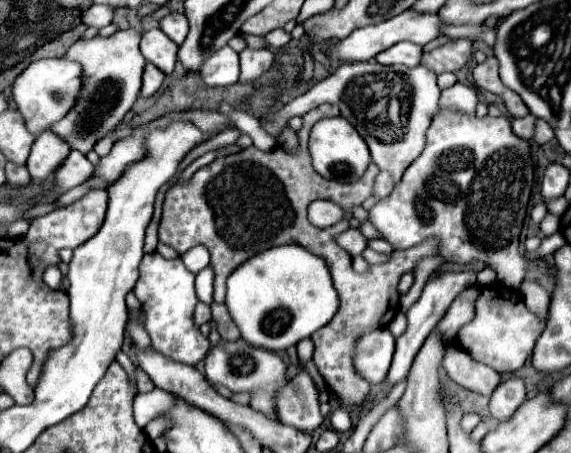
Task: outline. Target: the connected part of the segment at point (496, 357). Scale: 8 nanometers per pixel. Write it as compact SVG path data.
M500 282L480 288L480 296L474 302L474 318L458 330L456 342L474 360L494 368L496 372L516 372L530 358L538 334L544 330L546 320L530 312L516 290L502 286Z

